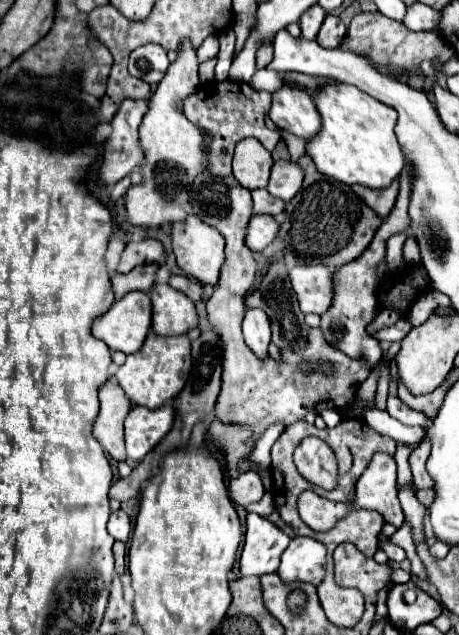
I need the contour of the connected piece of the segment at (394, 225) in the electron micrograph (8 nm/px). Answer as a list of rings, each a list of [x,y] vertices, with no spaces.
[[[410,163],[402,169],[398,181],[400,181],[400,193],[398,193],[396,205],[390,211],[390,215],[382,221],[382,225],[378,227],[368,249],[354,263],[350,261],[334,271],[334,279],[336,279],[334,281],[334,301],[332,301],[330,309],[322,315],[322,323],[320,323],[320,329],[324,331],[324,337],[330,343],[334,343],[338,349],[342,349],[350,357],[366,357],[372,367],[376,367],[376,363],[380,361],[382,349],[380,349],[380,343],[366,333],[366,325],[374,319],[376,289],[378,289],[378,265],[386,257],[386,241],[392,235],[402,233],[410,227],[408,203],[410,203],[410,193],[412,193],[412,183],[414,183],[414,167]]]

